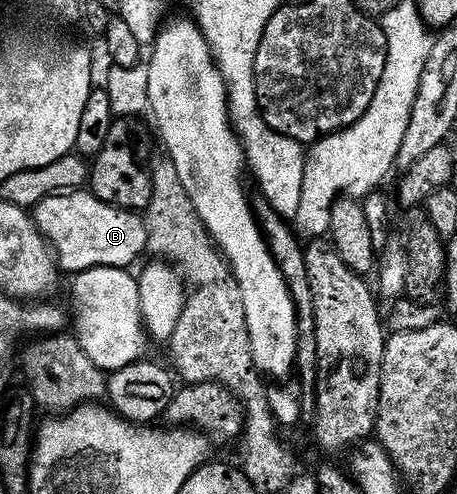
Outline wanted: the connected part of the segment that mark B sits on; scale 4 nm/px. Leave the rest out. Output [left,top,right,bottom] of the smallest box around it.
[33,192,148,276]

